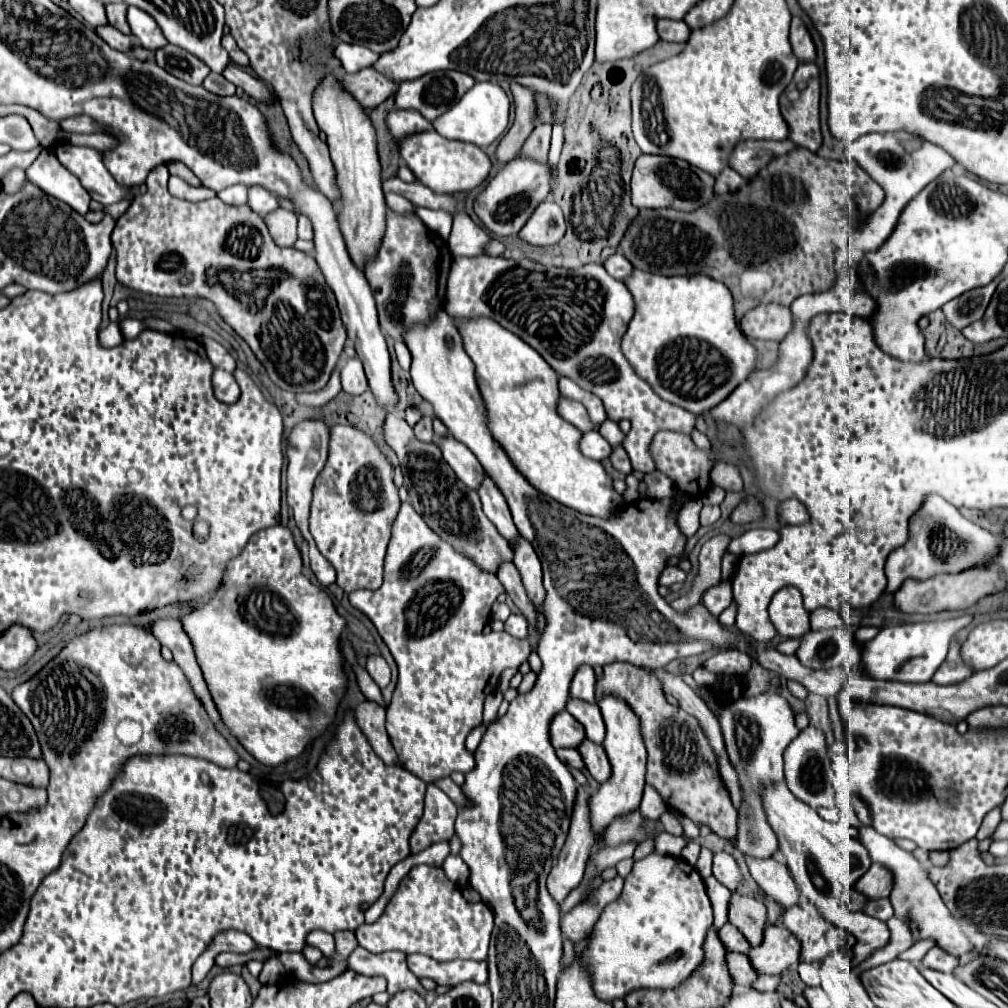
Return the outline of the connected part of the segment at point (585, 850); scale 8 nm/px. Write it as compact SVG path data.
M578 785L578 791L576 791L576 803L574 803L574 811L572 811L572 821L570 821L570 833L568 833L568 839L560 851L560 857L558 857L558 865L550 871L548 875L548 891L550 895L562 903L566 899L566 895L582 881L582 875L584 875L584 867L586 867L586 861L592 853L592 843L594 843L594 837L592 837L592 817L590 817L590 797L592 793L588 791L590 787L588 785Z

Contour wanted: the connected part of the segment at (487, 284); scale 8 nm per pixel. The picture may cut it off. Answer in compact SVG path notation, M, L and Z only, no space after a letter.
M488 255L454 257L448 275L444 311L454 319L488 317L500 323L504 329L512 331L514 335L524 339L530 347L534 347L558 375L570 377L580 387L596 393L604 401L606 413L612 421L628 419L632 423L632 429L624 439L624 449L630 455L634 471L652 473L656 469L656 461L650 453L650 445L658 431L678 431L690 435L696 429L698 415L658 397L656 391L648 385L648 381L644 381L624 357L620 343L624 331L628 329L628 323L634 317L636 305L628 287L622 281L616 281L612 275L608 275L608 271L598 263L590 263L580 269L560 269L560 267L544 267L530 259L512 261L512 259L488 257Z

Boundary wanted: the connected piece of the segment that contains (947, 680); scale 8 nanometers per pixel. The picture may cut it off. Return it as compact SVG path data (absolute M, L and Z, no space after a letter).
M952 637L950 653L948 653L944 665L940 665L938 671L932 675L932 681L936 685L952 685L952 683L960 683L960 681L968 679L972 673L974 673L972 667L962 659L960 641L956 637Z

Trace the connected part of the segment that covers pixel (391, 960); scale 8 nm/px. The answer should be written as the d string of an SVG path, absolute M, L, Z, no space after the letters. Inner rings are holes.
M360 945L351 953L347 961L348 969L362 973L362 975L384 975L388 979L388 993L396 995L398 991L412 989L426 995L426 989L422 987L420 979L410 973L406 965L406 955L400 951L384 951L384 953L372 954Z

